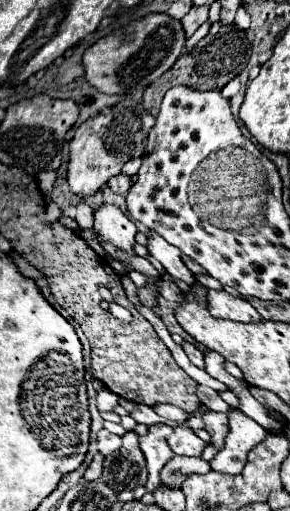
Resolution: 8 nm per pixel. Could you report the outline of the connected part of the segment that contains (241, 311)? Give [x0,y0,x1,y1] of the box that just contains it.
[206,289,262,323]

